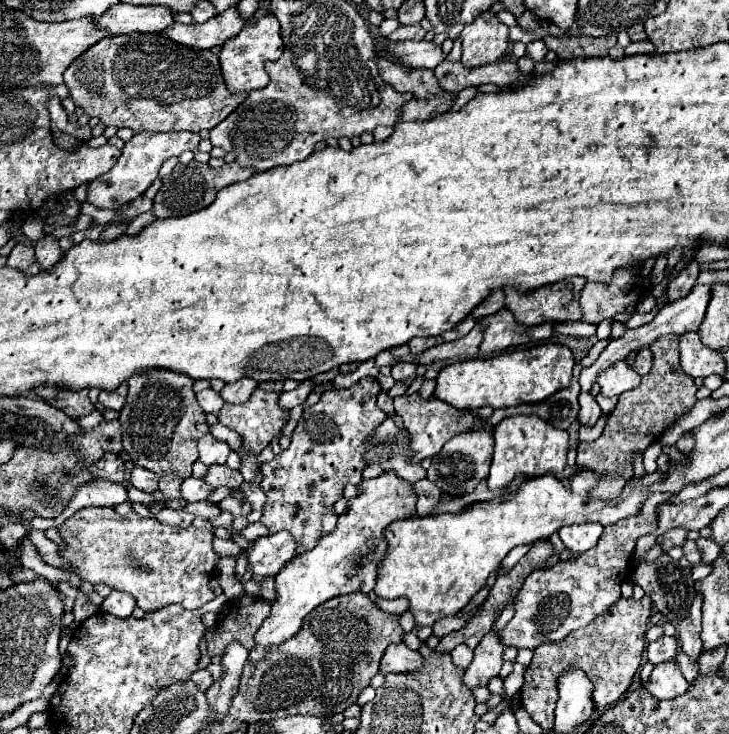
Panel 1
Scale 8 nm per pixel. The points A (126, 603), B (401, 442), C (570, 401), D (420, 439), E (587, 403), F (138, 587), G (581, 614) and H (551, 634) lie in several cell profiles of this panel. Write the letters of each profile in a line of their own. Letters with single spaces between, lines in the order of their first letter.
A
B
C
D
E
F
G H

